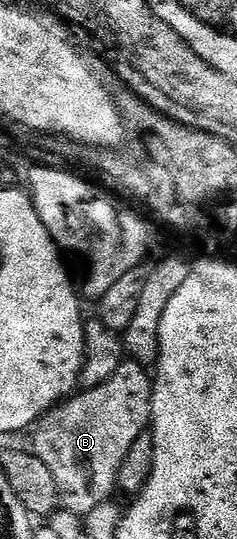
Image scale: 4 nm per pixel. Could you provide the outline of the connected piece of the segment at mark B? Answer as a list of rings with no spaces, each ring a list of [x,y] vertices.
[[[126,361],[116,371],[111,372],[107,381],[97,387],[90,387],[73,394],[67,401],[52,408],[39,420],[36,431],[34,454],[46,465],[57,481],[60,490],[81,507],[84,513],[92,511],[109,498],[108,495],[118,487],[120,470],[132,446],[148,430],[152,421],[152,385],[154,379],[143,362]]]

